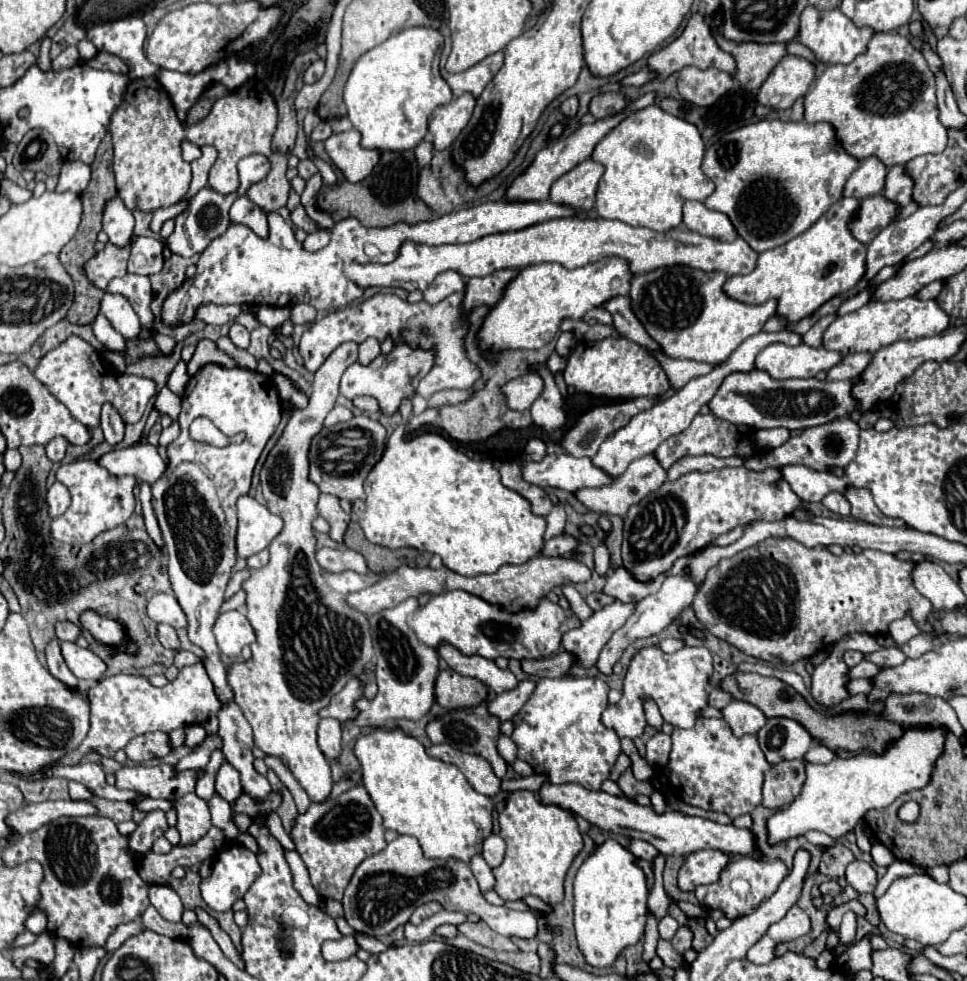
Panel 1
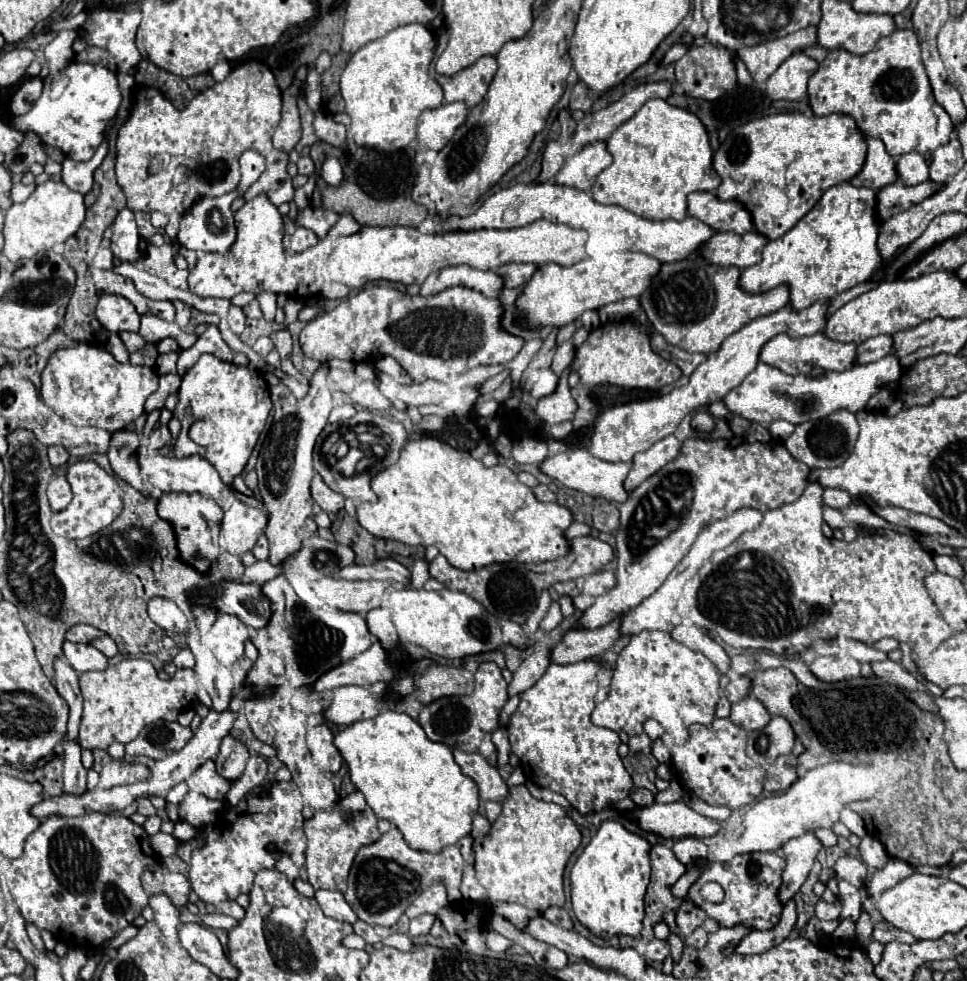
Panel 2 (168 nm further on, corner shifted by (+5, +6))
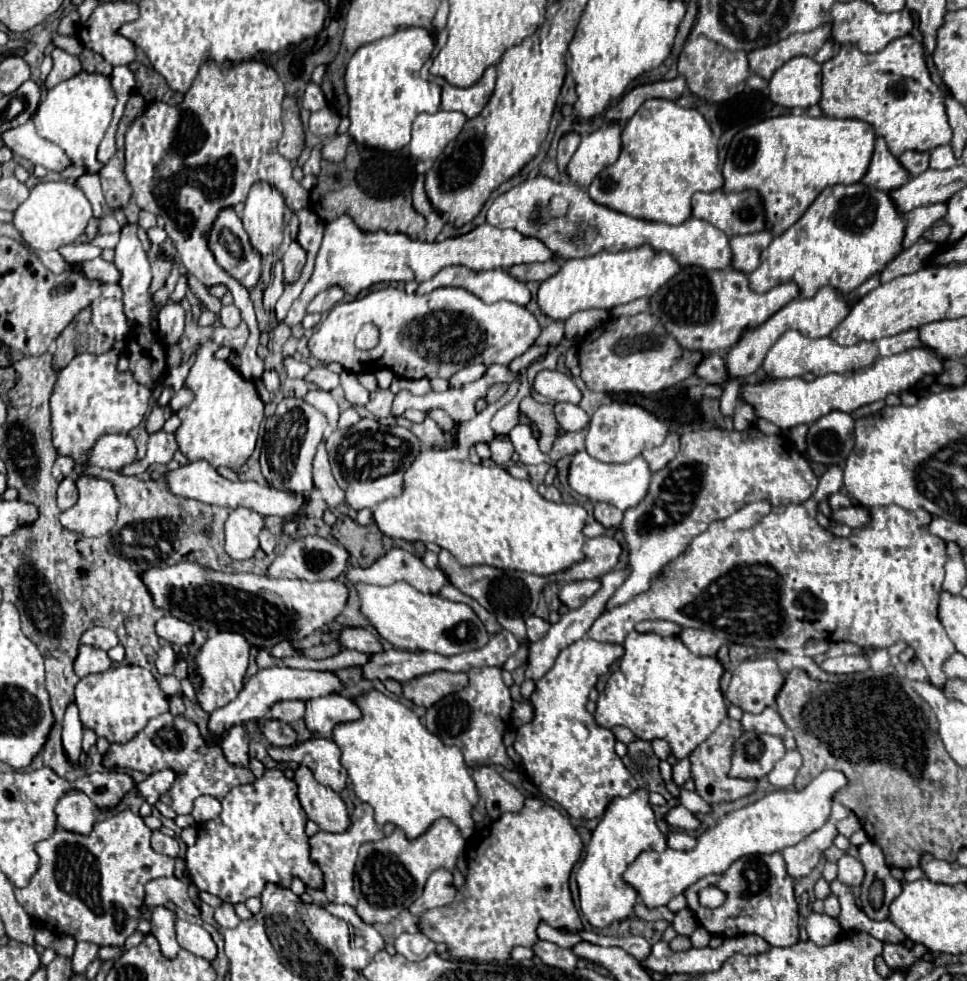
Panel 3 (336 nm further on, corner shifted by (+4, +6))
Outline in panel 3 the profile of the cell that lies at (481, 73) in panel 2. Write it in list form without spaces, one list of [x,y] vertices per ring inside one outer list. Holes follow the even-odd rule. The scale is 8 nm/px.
[[[489,66],[479,82],[469,88],[457,88],[447,84],[443,78],[435,78],[441,86],[441,108],[443,110],[457,110],[463,112],[467,118],[475,118],[483,106],[487,104],[493,88],[495,88],[495,66]]]

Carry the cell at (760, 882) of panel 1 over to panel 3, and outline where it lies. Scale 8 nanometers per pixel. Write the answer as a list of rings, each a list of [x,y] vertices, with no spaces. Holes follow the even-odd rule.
[[[779,852],[769,856],[745,856],[739,858],[725,870],[723,874],[711,874],[695,882],[685,890],[689,908],[697,914],[701,926],[705,926],[711,934],[727,938],[737,934],[757,934],[769,942],[769,946],[793,946],[799,940],[799,912],[793,894],[793,878],[785,870],[785,860]],[[705,886],[717,886],[727,892],[727,900],[723,906],[709,910],[703,908],[697,900],[697,894]]]

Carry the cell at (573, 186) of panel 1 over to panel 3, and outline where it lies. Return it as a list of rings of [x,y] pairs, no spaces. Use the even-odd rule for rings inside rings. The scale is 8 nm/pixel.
[[[605,124],[603,128],[585,136],[573,154],[567,174],[577,186],[587,188],[591,180],[607,166],[611,166],[621,152],[621,126]]]

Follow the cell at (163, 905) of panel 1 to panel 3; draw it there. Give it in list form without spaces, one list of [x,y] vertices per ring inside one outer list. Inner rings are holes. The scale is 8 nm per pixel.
[[[155,906],[151,910],[151,934],[157,938],[161,952],[167,958],[173,958],[181,948],[175,940],[175,912],[165,906]]]

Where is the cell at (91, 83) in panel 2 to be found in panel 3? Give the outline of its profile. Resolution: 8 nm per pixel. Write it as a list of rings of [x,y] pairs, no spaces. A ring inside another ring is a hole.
[[[81,70],[73,78],[63,80],[61,84],[57,84],[47,92],[47,98],[33,114],[33,122],[37,134],[61,146],[75,166],[83,166],[97,172],[103,164],[97,162],[95,152],[111,122],[113,108],[115,108],[115,92],[111,88],[111,80],[103,74],[89,74]]]

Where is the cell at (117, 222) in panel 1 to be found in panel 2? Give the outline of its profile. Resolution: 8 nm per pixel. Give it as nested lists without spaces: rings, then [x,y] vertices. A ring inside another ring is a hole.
[[[122,208],[122,212],[116,216],[114,224],[112,224],[112,252],[118,260],[122,262],[138,262],[140,260],[140,250],[138,250],[138,228],[136,228],[136,220],[132,210]]]

